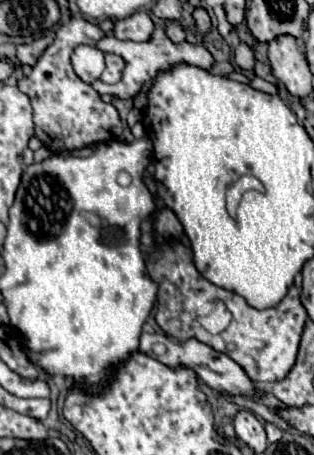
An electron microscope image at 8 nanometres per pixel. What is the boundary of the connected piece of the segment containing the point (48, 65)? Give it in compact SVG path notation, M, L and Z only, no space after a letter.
M71 18L57 30L51 48L47 48L41 54L31 74L17 80L17 88L31 98L35 136L43 142L43 146L47 146L53 152L81 150L97 142L119 140L123 134L123 124L117 108L113 104L103 102L97 90L93 90L85 82L79 82L79 76L73 72L69 62L69 56L75 46L95 46L103 36L105 32L99 26L87 22L85 18Z

